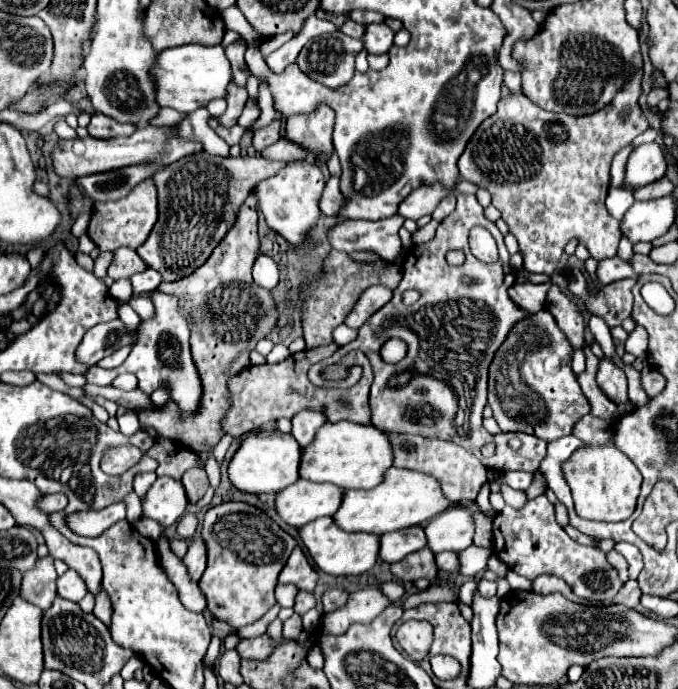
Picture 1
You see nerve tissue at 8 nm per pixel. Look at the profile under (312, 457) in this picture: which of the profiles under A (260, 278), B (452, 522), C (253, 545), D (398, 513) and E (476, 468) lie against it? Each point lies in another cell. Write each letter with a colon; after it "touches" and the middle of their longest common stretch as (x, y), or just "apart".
A: apart
B: apart
C: apart
D: touches (371, 488)
E: touches (392, 448)

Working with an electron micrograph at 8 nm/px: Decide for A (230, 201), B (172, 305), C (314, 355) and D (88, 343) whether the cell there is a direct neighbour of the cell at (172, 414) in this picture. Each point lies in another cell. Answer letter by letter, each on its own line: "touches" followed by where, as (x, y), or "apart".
A: touches (214, 247)
B: touches (198, 377)
C: touches (229, 396)
D: apart

